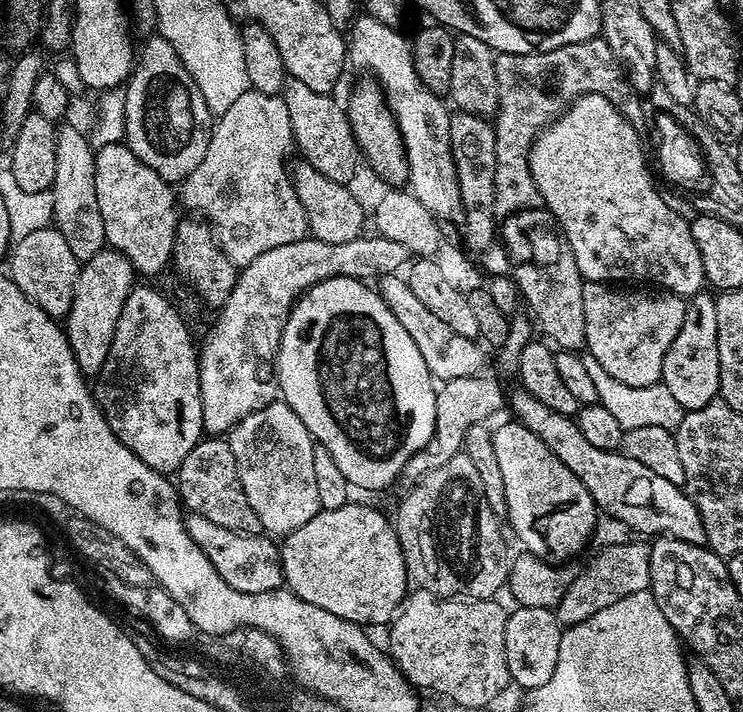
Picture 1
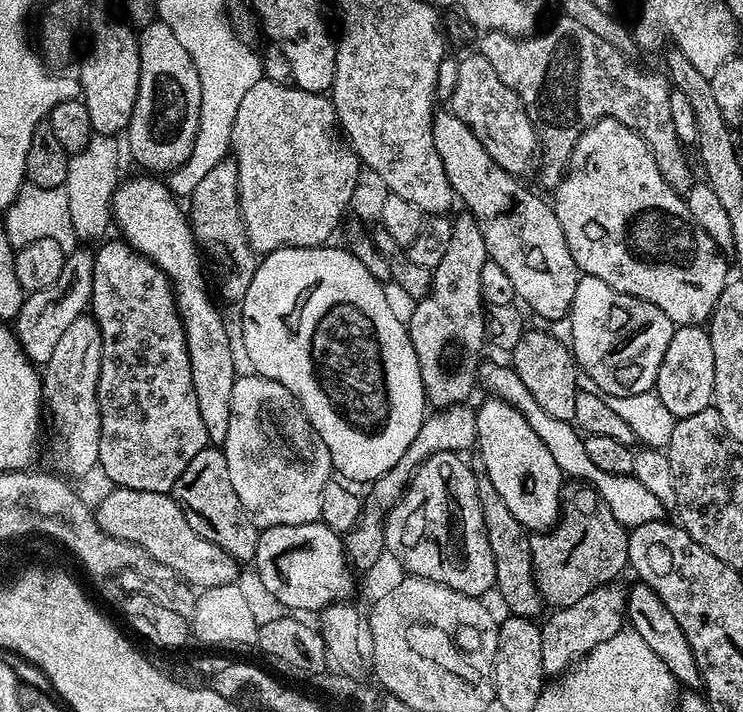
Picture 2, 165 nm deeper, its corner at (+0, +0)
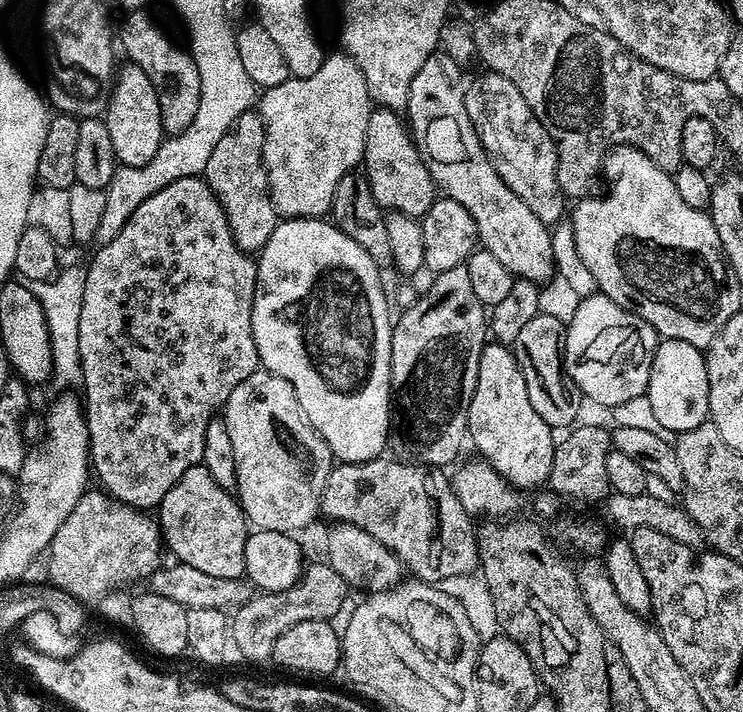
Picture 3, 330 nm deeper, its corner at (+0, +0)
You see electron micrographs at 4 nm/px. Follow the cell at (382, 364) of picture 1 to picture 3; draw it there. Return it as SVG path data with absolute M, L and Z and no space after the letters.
M307 216L306 218L284 218L277 223L274 234L270 234L270 242L261 248L256 260L256 293L252 307L252 329L254 330L254 346L258 346L260 362L265 372L278 374L278 378L286 378L290 386L294 386L294 394L298 394L298 402L302 406L305 418L313 430L328 443L333 457L345 464L361 464L367 460L377 459L380 452L390 444L390 425L394 420L394 393L390 378L390 342L392 341L393 313L388 313L390 300L384 297L384 284L380 281L381 269L341 228L324 218Z

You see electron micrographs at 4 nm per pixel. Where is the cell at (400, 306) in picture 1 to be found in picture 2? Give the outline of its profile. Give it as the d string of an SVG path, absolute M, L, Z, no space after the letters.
M481 363L478 380L481 385L485 384L492 391L489 393L495 399L504 400L510 406L514 406L514 410L518 410L522 414L522 418L526 418L526 422L530 422L530 430L534 430L534 434L538 434L542 446L546 446L546 450L550 450L554 462L558 462L560 471L564 473L565 477L576 482L587 482L594 490L598 490L598 494L602 494L602 502L606 502L606 506L610 506L614 518L618 518L618 522L625 528L631 530L646 522L665 519L665 501L660 496L655 496L653 492L646 490L646 486L642 486L642 482L638 482L635 474L623 476L622 474L606 474L606 470L598 470L598 466L594 466L594 462L590 462L590 457L586 454L584 436L569 421L546 414L546 410L542 410L542 406L538 406L538 402L534 402L534 394L530 394L530 390L526 390L522 378L518 378L518 374L507 363Z

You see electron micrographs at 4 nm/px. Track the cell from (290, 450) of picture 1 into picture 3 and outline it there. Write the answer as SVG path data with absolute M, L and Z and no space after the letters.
M257 370L250 372L230 394L227 404L222 409L222 419L230 430L230 443L234 446L234 466L236 467L236 486L234 495L240 501L240 509L244 511L244 516L253 529L262 532L287 532L296 534L299 528L304 528L315 516L321 515L320 503L322 502L322 490L326 490L326 478L334 467L334 457L330 446L321 438L310 426L310 422L305 418L302 406L298 402L298 394L294 394L294 386L286 382L286 378L278 378L278 374Z

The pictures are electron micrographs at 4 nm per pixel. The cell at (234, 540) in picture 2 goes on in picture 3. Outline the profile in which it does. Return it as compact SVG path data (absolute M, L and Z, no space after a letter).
M203 463L196 464L162 498L158 505L158 523L160 525L160 534L162 544L165 549L173 552L175 559L186 566L194 566L194 570L203 570L205 574L210 574L214 578L230 578L239 580L245 575L246 566L246 542L250 535L250 525L244 511L240 509L240 501L229 489L218 486L214 482L214 477L210 470L204 468Z

